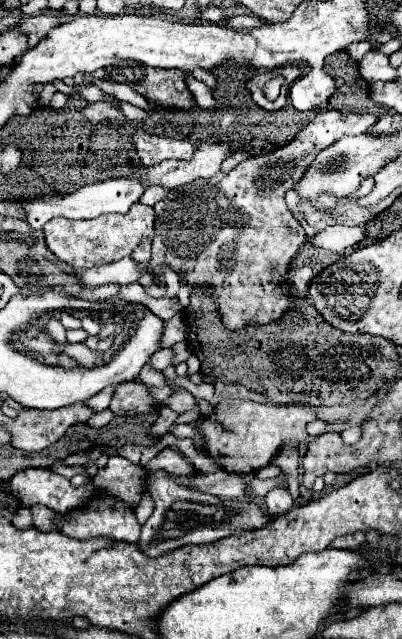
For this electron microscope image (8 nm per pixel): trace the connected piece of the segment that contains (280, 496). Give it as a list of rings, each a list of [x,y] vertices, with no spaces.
[[[271,489],[267,495],[265,495],[265,503],[267,503],[267,511],[269,515],[277,517],[277,515],[283,515],[287,513],[291,507],[293,507],[293,497],[289,495],[287,489]]]

